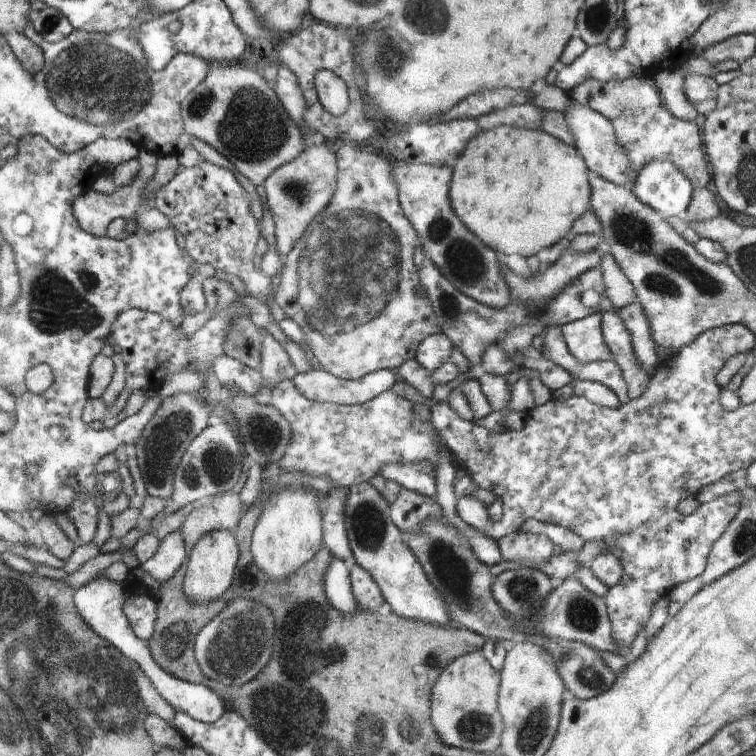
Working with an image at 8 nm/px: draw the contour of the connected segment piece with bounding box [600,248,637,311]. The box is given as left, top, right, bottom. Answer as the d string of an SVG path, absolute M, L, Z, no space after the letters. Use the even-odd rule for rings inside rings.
M607 248L600 267L607 297L617 311L623 311L637 301L634 285L624 276L613 254Z

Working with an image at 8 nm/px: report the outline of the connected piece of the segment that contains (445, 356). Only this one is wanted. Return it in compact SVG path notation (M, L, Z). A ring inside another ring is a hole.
M444 333L431 334L418 346L415 359L422 367L433 373L442 363L450 362L452 347L451 340Z

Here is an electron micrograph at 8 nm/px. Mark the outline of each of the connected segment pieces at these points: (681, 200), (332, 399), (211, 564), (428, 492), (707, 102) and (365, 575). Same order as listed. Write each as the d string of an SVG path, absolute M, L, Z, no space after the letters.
M654 159L637 174L633 194L666 219L684 217L693 195L690 179L676 165Z
M312 368L308 372L297 372L292 382L298 392L311 401L355 405L368 402L381 392L392 389L396 376L388 369L380 369L362 379L344 380L325 370Z
M215 530L202 535L193 547L185 564L186 572L183 580L183 592L192 601L203 603L220 598L222 593L232 584L235 568L239 559L239 548L236 537L229 530Z
M426 462L389 464L383 466L379 474L418 494L432 498L437 494L434 467Z
M699 73L684 75L684 90L688 100L698 114L706 116L717 103L717 88L714 77L707 77Z
M358 563L349 571L352 594L357 606L365 610L378 610L385 600L372 575Z

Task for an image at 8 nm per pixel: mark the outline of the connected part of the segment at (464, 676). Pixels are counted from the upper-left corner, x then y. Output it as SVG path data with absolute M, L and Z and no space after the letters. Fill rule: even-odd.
M480 650L455 658L445 666L432 687L431 721L437 735L447 744L477 753L494 754L501 743L503 722L497 705L501 673L494 670Z

